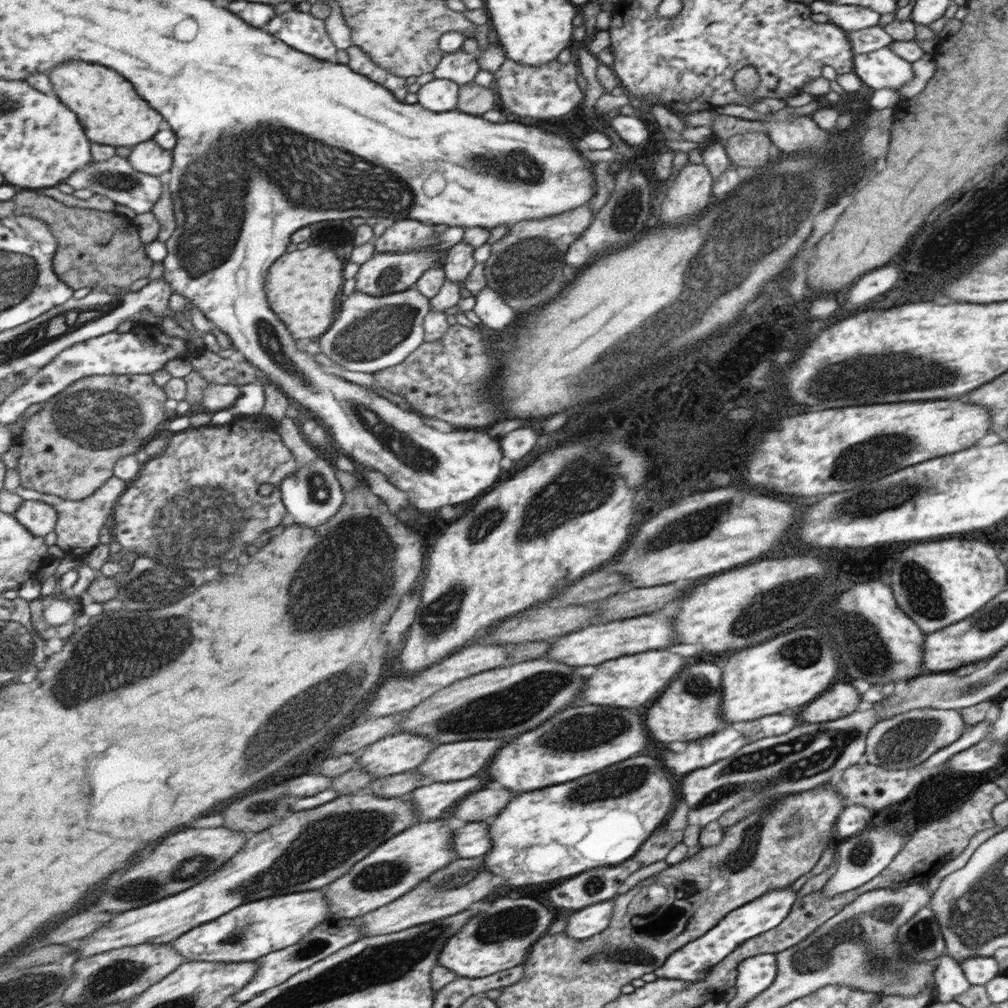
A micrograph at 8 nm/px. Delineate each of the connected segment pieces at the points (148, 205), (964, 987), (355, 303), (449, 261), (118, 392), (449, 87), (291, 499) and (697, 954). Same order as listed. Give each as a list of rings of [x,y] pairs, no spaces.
[[[118,155],[105,160],[105,162],[91,162],[90,166],[71,175],[63,183],[68,184],[73,190],[87,188],[92,192],[106,196],[115,203],[123,204],[135,210],[136,215],[152,212],[166,188],[163,187],[161,178],[139,172],[133,167],[128,157],[123,158]]]
[[[945,954],[935,959],[934,962],[937,969],[934,971],[933,993],[941,1002],[953,1001],[970,988],[959,962]]]
[[[417,289],[385,296],[353,292],[343,302],[339,318],[335,318],[331,330],[323,334],[319,343],[336,366],[359,371],[359,374],[381,373],[401,365],[426,341],[425,316],[429,312],[428,298]]]
[[[462,240],[450,247],[444,254],[441,267],[444,270],[444,278],[453,284],[463,283],[467,274],[471,272],[474,261],[472,258],[473,249],[467,242]]]
[[[152,374],[91,375],[79,379],[69,389],[55,397],[54,400],[49,400],[44,409],[33,415],[23,427],[23,432],[21,433],[23,453],[20,459],[20,466],[18,467],[22,479],[21,485],[36,492],[58,495],[63,499],[84,500],[90,498],[115,476],[114,469],[118,465],[119,460],[139,454],[147,446],[147,442],[151,442],[152,439],[157,437],[159,430],[164,430],[168,426],[168,423],[171,422],[171,414],[167,414],[167,398],[167,391],[155,382],[155,377]]]
[[[433,78],[416,91],[416,104],[434,112],[448,112],[457,109],[459,89],[460,87],[454,82]]]
[[[321,458],[309,465],[303,465],[300,472],[282,483],[283,502],[286,503],[290,520],[305,528],[319,528],[330,522],[345,504],[345,492],[335,476],[335,466]]]
[[[791,884],[783,887],[771,889],[770,892],[763,893],[763,896],[749,901],[745,905],[739,906],[727,913],[714,928],[707,930],[702,937],[695,938],[687,945],[674,950],[665,960],[664,965],[656,969],[653,974],[655,977],[679,979],[683,981],[699,981],[707,977],[709,971],[720,961],[724,961],[735,949],[743,942],[759,934],[766,933],[767,930],[775,929],[775,926],[785,920],[787,913],[793,908],[797,900],[797,892],[791,888]]]

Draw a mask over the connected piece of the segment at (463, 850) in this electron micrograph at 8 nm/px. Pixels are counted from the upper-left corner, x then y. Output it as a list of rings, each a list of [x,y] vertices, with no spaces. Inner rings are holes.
[[[484,821],[470,822],[459,827],[451,834],[451,847],[455,851],[455,858],[469,860],[481,857],[491,848],[489,827]]]

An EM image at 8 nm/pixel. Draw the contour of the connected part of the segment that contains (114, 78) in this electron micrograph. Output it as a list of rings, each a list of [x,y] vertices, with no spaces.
[[[67,62],[65,66],[55,68],[49,76],[62,102],[83,118],[83,126],[87,126],[87,136],[93,144],[134,147],[154,140],[155,134],[161,130],[163,116],[153,110],[149,102],[135,92],[133,84],[115,70],[87,62]]]

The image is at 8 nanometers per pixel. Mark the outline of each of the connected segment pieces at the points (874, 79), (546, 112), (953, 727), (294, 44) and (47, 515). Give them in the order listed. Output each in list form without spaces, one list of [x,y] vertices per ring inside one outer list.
[[[889,45],[873,52],[856,54],[852,72],[863,84],[872,89],[893,88],[893,90],[898,90],[913,78],[911,63],[893,54]]]
[[[507,58],[497,68],[497,72],[491,75],[493,75],[493,89],[498,90],[503,108],[517,116],[543,120],[563,116],[581,102],[584,92],[581,92],[579,86],[575,84],[575,74],[577,70],[571,64],[571,59],[564,64],[553,60],[543,66],[523,66],[522,63]]]
[[[913,709],[899,713],[891,719],[883,719],[869,730],[864,753],[866,762],[885,770],[909,769],[933,756],[939,749],[954,744],[961,737],[963,722],[955,709]]]
[[[293,9],[277,15],[265,30],[288,46],[321,60],[331,61],[337,56],[337,46],[327,31],[326,21],[310,13]]]
[[[25,501],[15,514],[19,523],[37,537],[47,536],[58,526],[58,512],[45,502]]]

